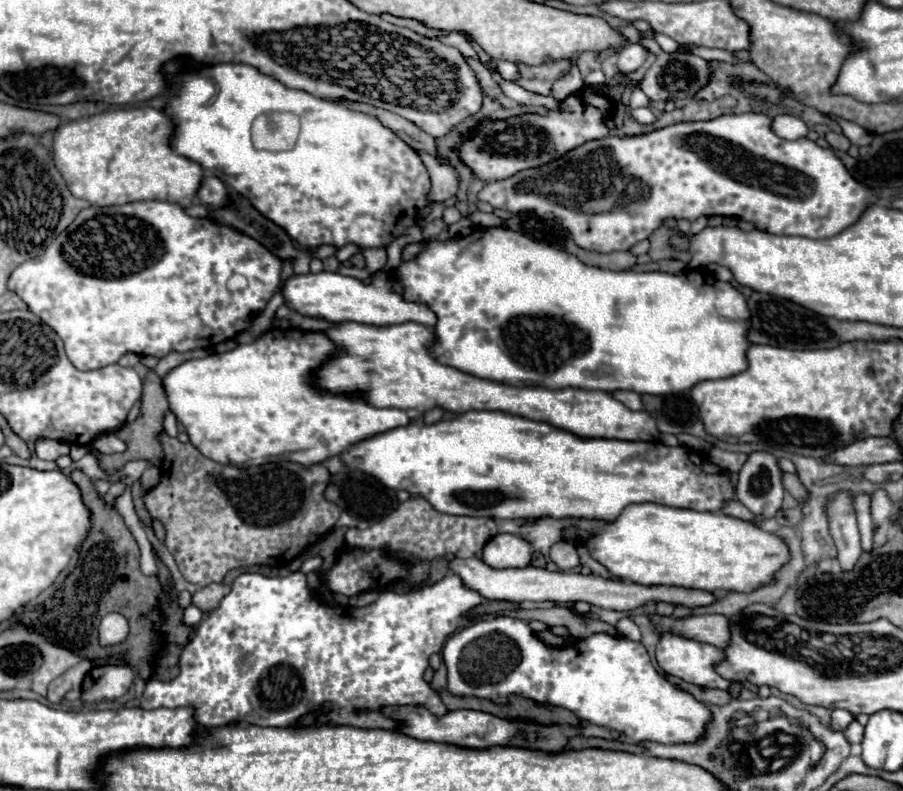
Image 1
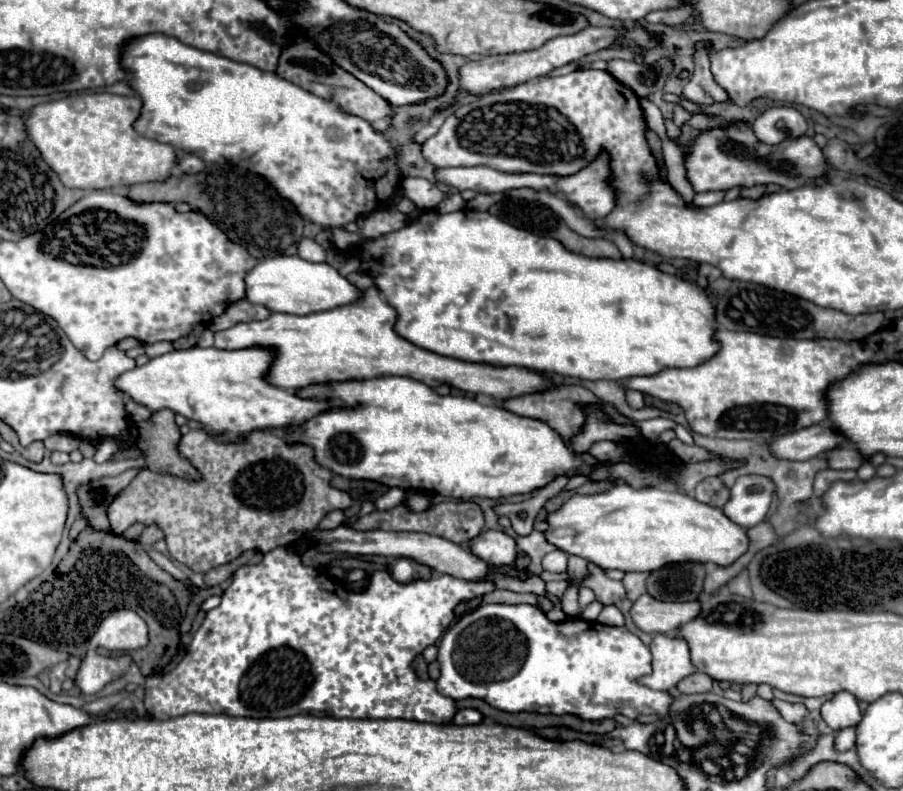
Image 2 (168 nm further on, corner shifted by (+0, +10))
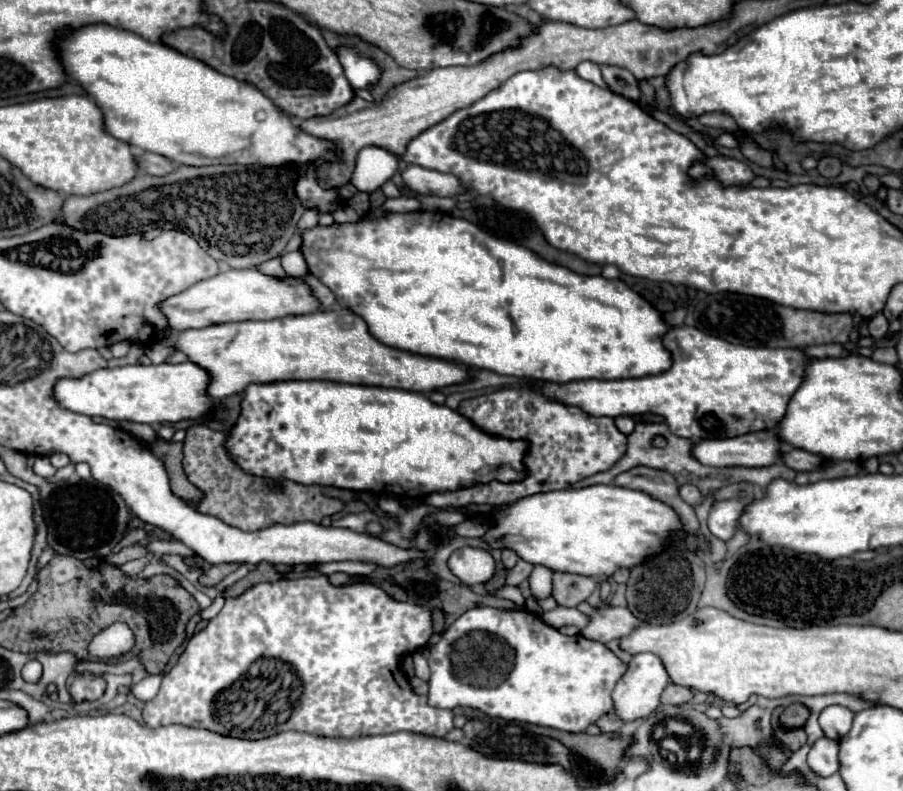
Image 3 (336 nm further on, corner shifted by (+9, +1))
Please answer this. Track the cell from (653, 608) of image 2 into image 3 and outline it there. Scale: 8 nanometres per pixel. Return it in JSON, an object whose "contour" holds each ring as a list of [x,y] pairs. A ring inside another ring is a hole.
{"contour":[[[581,602],[577,608],[591,616],[589,626],[585,626],[581,634],[589,640],[597,640],[603,644],[607,644],[613,638],[625,638],[627,634],[631,634],[631,630],[635,630],[635,626],[645,624],[639,622],[627,608],[613,608],[613,606],[593,608],[587,602]]]}

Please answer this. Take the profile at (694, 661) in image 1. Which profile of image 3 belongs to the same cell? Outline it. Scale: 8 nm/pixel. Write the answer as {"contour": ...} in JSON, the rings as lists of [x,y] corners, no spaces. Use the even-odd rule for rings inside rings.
{"contour":[[[635,654],[633,660],[629,662],[627,672],[623,674],[623,678],[615,684],[613,688],[613,702],[615,702],[615,716],[621,718],[623,722],[631,722],[637,718],[647,718],[651,716],[657,706],[659,706],[659,698],[661,692],[665,690],[665,686],[671,682],[671,678],[667,678],[667,670],[663,666],[663,662],[659,662],[659,656],[655,654]]]}

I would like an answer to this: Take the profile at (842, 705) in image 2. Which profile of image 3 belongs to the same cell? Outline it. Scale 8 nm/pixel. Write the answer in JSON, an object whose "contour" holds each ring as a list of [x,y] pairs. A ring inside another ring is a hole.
{"contour":[[[827,706],[819,714],[819,724],[821,724],[823,734],[827,738],[833,738],[833,740],[843,738],[851,730],[853,716],[855,714],[849,708],[843,708],[843,706]]]}

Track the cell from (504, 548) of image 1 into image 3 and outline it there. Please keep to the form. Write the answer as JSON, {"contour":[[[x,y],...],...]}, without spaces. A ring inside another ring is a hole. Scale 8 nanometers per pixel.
{"contour":[[[465,546],[451,554],[449,568],[467,586],[485,584],[495,572],[495,560],[489,550]]]}

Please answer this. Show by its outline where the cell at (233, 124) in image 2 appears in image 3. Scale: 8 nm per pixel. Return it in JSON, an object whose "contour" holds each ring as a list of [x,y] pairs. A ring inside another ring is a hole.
{"contour":[[[89,24],[79,30],[71,30],[67,36],[57,40],[57,50],[65,72],[77,80],[89,96],[93,96],[105,116],[107,132],[117,140],[145,152],[161,154],[171,162],[185,166],[205,166],[211,164],[213,158],[225,158],[229,164],[243,166],[303,164],[307,166],[307,174],[301,174],[299,182],[295,182],[295,194],[303,206],[307,210],[315,208],[319,214],[333,214],[343,204],[337,196],[339,188],[323,188],[315,174],[315,166],[321,166],[323,158],[331,158],[331,162],[335,162],[335,142],[319,142],[319,138],[311,138],[311,134],[299,130],[299,122],[295,118],[279,114],[279,106],[275,106],[271,98],[263,98],[263,94],[259,94],[259,90],[249,82],[235,82],[235,78],[227,78],[225,74],[211,70],[211,66],[203,66],[203,62],[195,62],[195,58],[187,58],[169,46],[147,42],[133,32],[107,24]]]}

